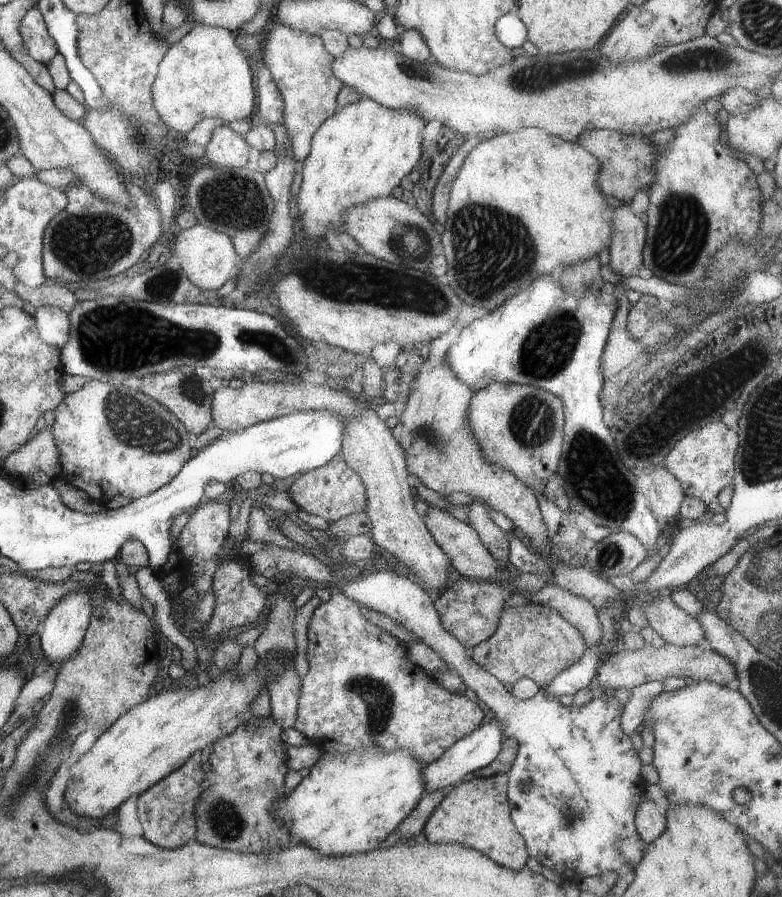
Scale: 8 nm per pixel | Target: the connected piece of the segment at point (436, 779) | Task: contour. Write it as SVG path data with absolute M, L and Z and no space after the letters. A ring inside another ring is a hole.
M488 716L475 730L471 730L463 738L455 740L455 743L451 744L451 747L447 748L447 751L443 752L440 758L425 765L423 773L423 782L425 782L423 788L425 788L425 792L457 784L466 778L469 773L489 765L499 754L503 744L501 740L504 738L500 721L497 718Z

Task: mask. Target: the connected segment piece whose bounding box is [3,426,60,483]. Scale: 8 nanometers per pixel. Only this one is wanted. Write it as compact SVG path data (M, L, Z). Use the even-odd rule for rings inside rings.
M43 426L31 440L3 459L3 474L20 481L33 472L43 472L50 479L59 476L58 452L48 426Z

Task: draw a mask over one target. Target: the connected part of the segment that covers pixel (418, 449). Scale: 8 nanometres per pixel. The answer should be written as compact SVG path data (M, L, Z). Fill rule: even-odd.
M429 354L429 357L419 366L415 378L417 388L409 392L403 412L398 416L393 428L390 428L395 441L403 448L406 471L413 477L417 477L425 487L441 496L446 497L451 492L462 492L485 502L487 506L509 518L516 529L529 537L530 546L534 552L547 554L549 540L545 536L545 526L541 522L538 497L521 480L515 478L515 474L508 472L507 468L492 464L483 456L483 450L479 448L479 442L476 440L476 435L471 432L467 420L467 407L474 392L451 374L442 358Z

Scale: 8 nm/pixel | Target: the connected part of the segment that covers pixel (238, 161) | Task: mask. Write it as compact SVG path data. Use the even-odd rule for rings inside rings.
M226 125L214 128L205 146L204 160L223 168L243 167L249 154L244 138Z

